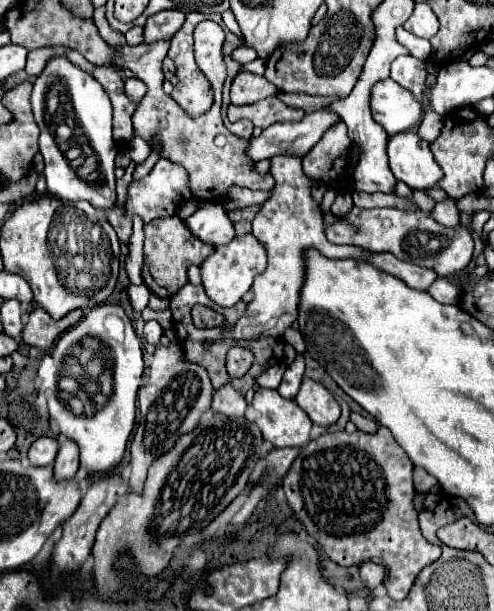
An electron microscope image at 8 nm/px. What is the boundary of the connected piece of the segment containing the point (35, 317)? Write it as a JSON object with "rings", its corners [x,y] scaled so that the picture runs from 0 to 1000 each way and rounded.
{"rings":[[[77,502],[61,512],[61,522],[45,542],[49,561],[81,571],[101,571],[105,561],[117,555],[117,548],[142,538],[146,532],[154,532],[162,519],[166,519],[166,506],[150,506],[134,519],[109,525],[85,502]]]}

